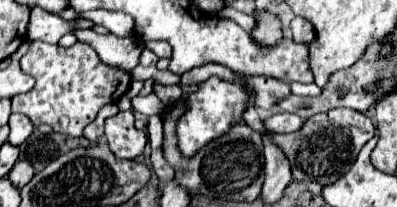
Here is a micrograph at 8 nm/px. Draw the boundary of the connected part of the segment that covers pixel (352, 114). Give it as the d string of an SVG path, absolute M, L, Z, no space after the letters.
M332 109L310 117L296 133L270 133L268 137L284 151L286 159L290 161L294 181L316 181L320 185L330 185L346 175L346 171L350 171L360 149L366 145L368 139L374 137L374 131L376 129L372 121L364 113L354 109Z

